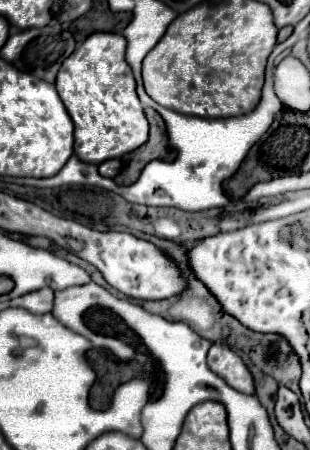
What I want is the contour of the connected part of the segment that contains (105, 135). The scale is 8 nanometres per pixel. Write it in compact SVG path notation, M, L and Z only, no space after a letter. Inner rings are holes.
M96 32L64 60L56 90L74 120L74 154L90 164L120 158L148 140L148 120L136 94L132 68L124 60L126 38L112 32Z

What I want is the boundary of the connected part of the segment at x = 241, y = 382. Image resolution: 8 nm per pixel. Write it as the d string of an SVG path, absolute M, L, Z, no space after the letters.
M212 344L208 350L208 366L214 374L220 374L234 390L254 394L252 374L248 372L246 364L234 350L222 344Z

